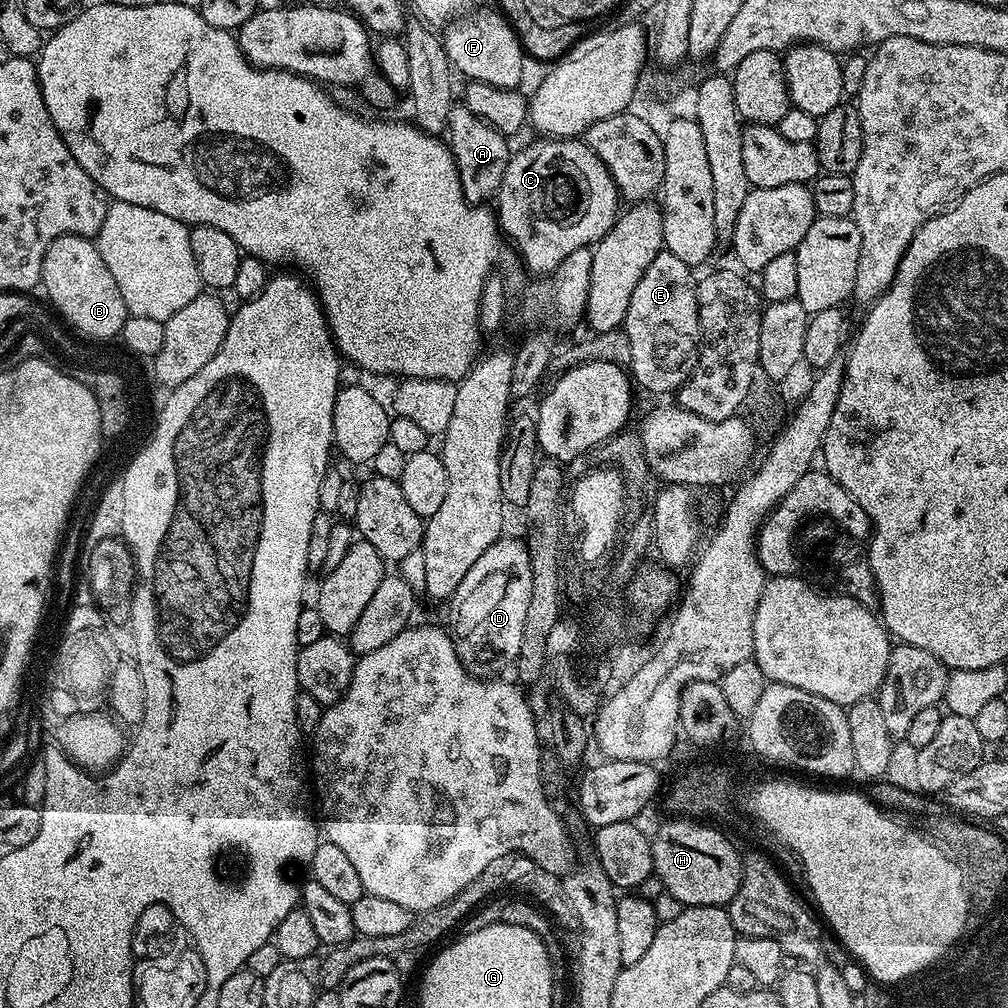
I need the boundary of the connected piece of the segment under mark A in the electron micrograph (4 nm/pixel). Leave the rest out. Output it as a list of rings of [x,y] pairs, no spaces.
[[[453,106],[450,110],[446,136],[450,141],[452,157],[456,159],[458,166],[462,194],[473,206],[487,205],[488,199],[491,196],[493,199],[499,193],[502,178],[505,176],[506,166],[512,153],[511,147],[508,148],[507,137],[463,106]]]

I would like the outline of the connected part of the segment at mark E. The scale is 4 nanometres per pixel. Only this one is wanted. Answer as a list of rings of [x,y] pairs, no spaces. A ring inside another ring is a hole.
[[[667,250],[658,253],[646,266],[646,274],[630,298],[630,310],[622,325],[630,340],[630,376],[648,392],[680,391],[694,370],[700,353],[700,319],[696,297],[697,277],[682,258],[674,258]]]

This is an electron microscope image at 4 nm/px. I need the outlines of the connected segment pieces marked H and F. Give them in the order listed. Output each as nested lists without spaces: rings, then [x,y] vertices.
[[[675,818],[664,824],[651,837],[653,873],[664,884],[668,892],[685,906],[727,906],[734,898],[742,875],[742,856],[719,832],[721,829],[707,828],[707,823],[692,818]]]
[[[499,11],[484,12],[481,16],[477,14],[469,15],[467,18],[460,18],[451,26],[445,27],[442,32],[444,49],[448,55],[453,69],[457,73],[464,75],[465,81],[477,80],[478,82],[486,82],[490,86],[498,86],[499,88],[519,89],[520,83],[524,80],[524,60],[526,61],[526,53],[520,44],[520,40],[516,37],[516,31],[512,25],[505,19]]]

